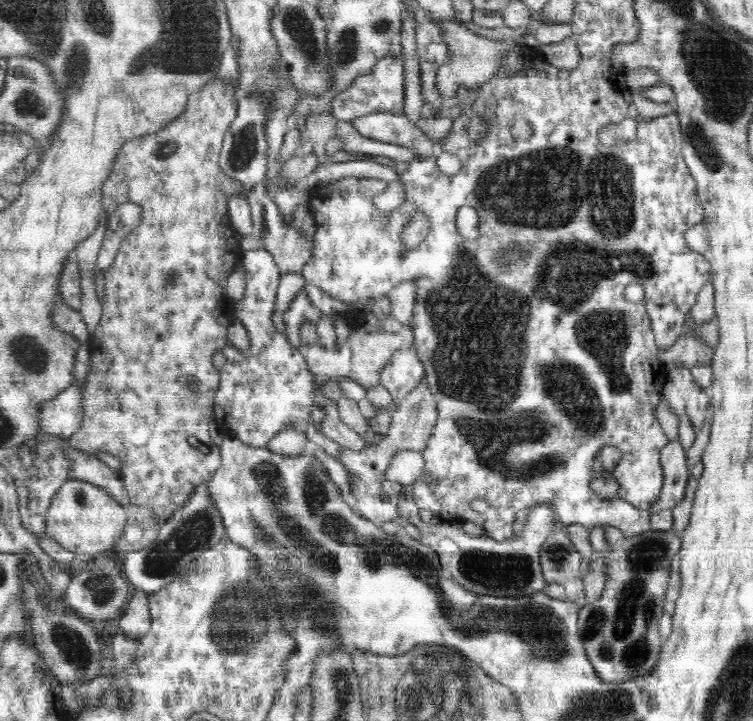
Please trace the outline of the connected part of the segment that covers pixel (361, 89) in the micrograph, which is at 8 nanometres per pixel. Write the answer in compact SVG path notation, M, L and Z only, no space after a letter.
M386 55L381 58L368 74L355 78L351 85L338 93L332 100L332 116L336 120L353 121L359 116L366 116L373 112L403 112L405 97L405 76L402 58Z

